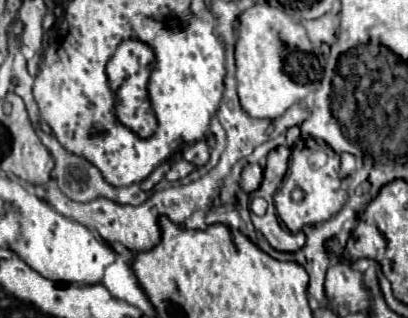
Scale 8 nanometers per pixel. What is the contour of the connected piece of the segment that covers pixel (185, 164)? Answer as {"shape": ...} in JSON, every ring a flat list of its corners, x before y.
{"shape":[[179,159,179,161,173,161,173,163,171,163,171,169,169,169,169,173,167,173,165,177,167,177,167,181,179,181,179,179,187,177,193,169,195,169,195,167,193,167,189,161]]}

